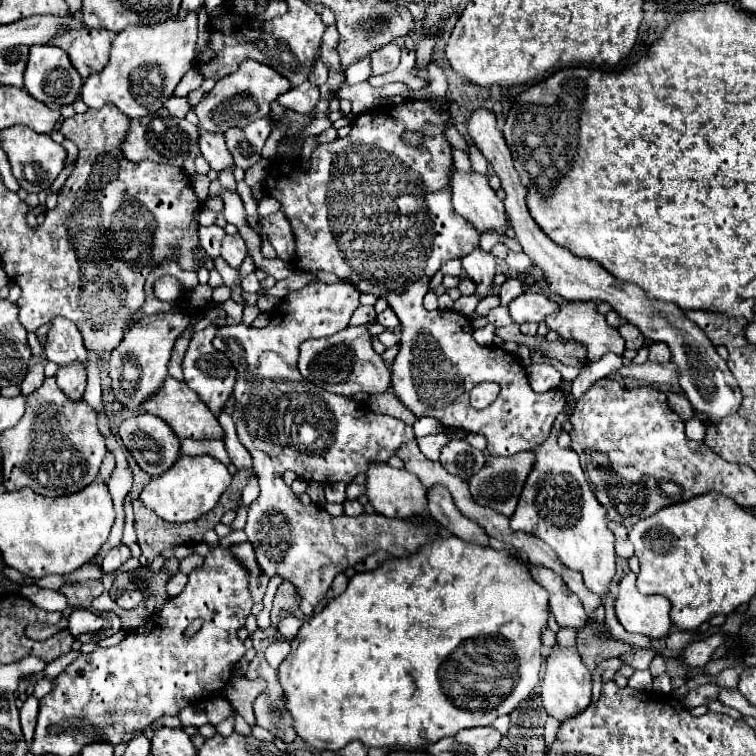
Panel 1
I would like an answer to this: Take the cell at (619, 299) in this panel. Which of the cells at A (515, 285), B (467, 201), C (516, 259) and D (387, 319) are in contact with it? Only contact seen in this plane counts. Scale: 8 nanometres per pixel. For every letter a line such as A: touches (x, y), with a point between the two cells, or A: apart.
A: apart
B: touches (506, 214)
C: touches (529, 258)
D: apart

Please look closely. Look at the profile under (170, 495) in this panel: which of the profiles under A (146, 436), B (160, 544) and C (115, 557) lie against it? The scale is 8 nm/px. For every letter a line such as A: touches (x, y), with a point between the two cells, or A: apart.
A: touches (167, 469)
B: touches (165, 519)
C: apart

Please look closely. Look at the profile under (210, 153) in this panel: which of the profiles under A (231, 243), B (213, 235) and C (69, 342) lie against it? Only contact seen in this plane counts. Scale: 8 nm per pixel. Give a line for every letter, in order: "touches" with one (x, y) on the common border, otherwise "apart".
A: apart
B: apart
C: apart

